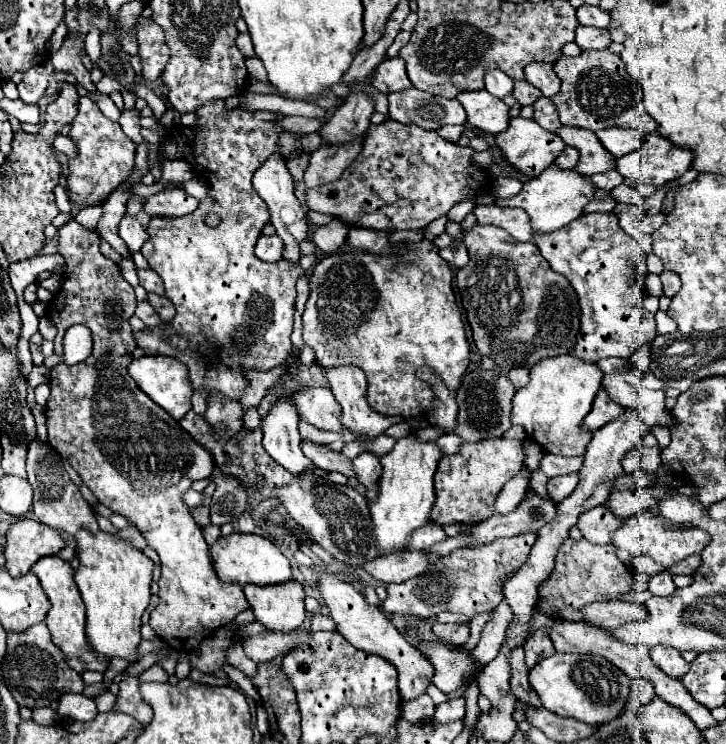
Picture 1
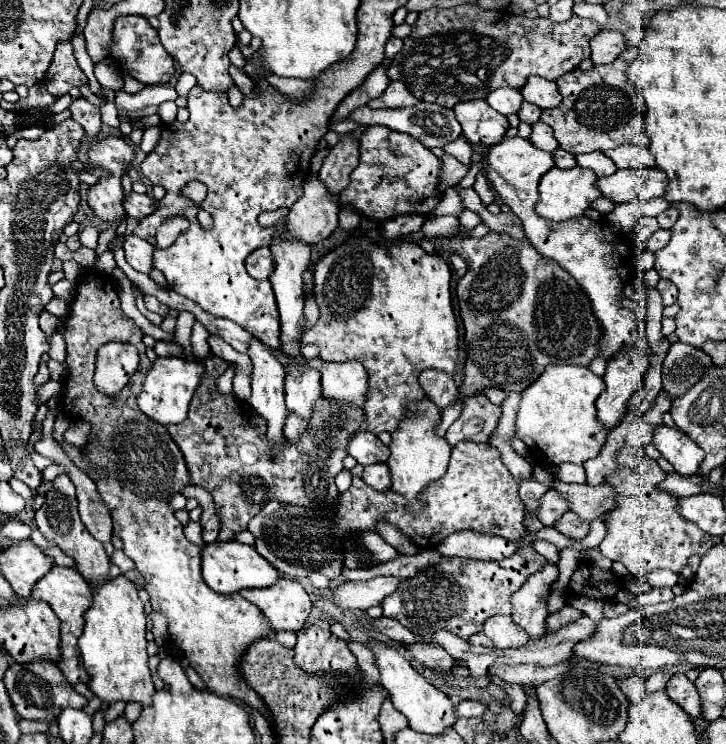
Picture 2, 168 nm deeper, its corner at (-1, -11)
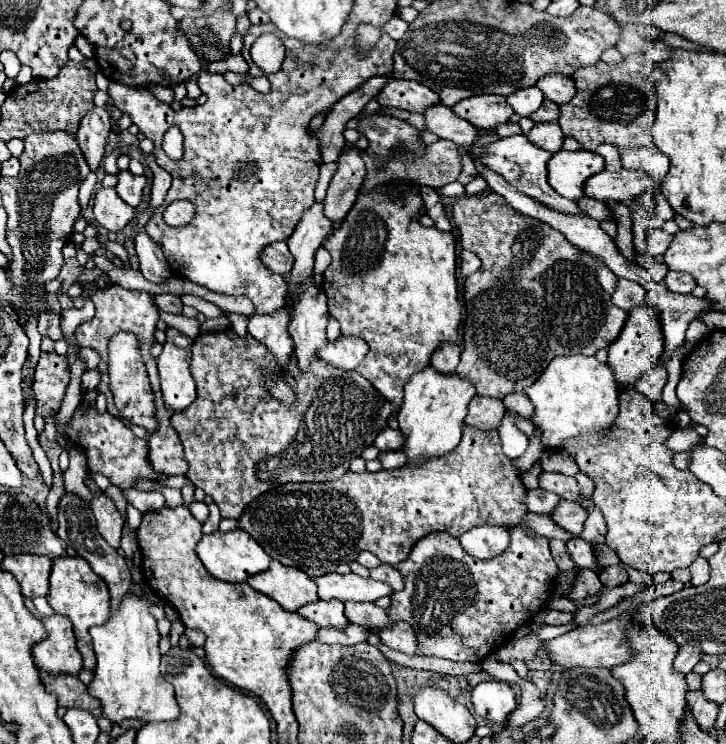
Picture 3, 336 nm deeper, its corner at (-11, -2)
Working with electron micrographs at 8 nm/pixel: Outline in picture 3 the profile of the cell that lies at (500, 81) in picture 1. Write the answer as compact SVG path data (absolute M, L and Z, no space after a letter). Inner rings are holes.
M527 87L527 89L519 89L515 93L511 93L511 97L507 97L507 103L513 107L513 111L521 117L529 117L531 113L535 113L535 109L541 107L543 103L543 93L537 87Z

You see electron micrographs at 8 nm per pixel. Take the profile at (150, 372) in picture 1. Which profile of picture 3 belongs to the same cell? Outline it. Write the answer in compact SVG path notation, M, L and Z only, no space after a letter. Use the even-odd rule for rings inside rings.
M169 327L163 351L157 357L163 399L173 411L183 411L195 401L195 381L189 371L191 345L193 339Z

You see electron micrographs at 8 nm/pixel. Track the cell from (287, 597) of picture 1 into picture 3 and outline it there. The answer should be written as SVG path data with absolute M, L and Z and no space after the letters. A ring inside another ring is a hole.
M271 561L267 571L251 575L247 583L255 591L275 599L287 611L297 611L303 603L313 603L319 599L317 587L307 573L279 561Z

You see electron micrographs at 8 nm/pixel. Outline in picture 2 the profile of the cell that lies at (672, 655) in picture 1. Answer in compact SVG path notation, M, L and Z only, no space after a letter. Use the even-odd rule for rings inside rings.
M673 674L673 678L667 682L665 686L667 696L677 702L691 718L699 718L701 716L701 702L695 690L695 684L691 684L691 680L685 674Z

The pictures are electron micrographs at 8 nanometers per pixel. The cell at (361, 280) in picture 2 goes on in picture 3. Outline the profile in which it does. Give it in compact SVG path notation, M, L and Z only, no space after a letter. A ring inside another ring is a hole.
M395 181L393 189L399 191L399 199L389 197L389 185L377 185L371 191L361 189L345 221L325 239L323 247L331 253L333 261L323 273L323 291L329 299L329 313L341 323L341 335L355 335L369 343L369 353L357 369L359 375L369 379L395 407L401 407L403 385L409 377L429 365L431 353L441 341L457 341L461 311L455 281L453 233L419 225L423 199L417 185Z

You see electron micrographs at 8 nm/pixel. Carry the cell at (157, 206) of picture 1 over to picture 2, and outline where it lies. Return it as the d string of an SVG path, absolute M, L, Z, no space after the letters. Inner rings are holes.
M131 194L125 202L123 202L123 208L127 212L129 218L135 218L135 220L141 220L149 214L153 214L157 210L157 204L155 204L155 198L149 198L147 194Z

